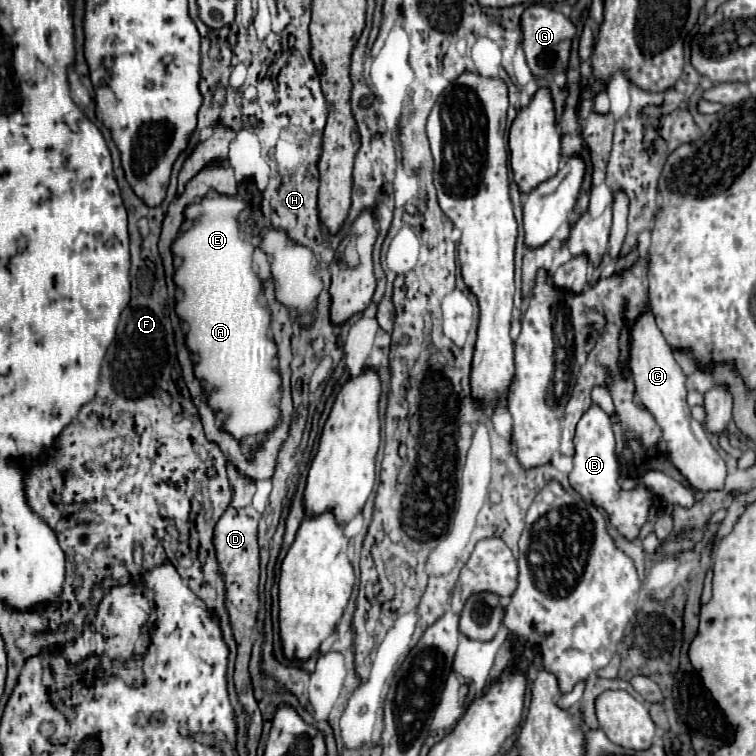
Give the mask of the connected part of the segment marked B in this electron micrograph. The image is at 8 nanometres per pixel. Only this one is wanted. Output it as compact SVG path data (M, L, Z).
M591 405L583 413L581 421L577 423L573 443L575 443L575 455L573 455L573 471L569 473L569 485L583 499L593 501L597 507L605 509L611 525L625 539L633 541L649 517L649 511L655 503L655 495L643 483L639 483L637 487L629 491L625 491L619 485L619 467L617 467L617 457L615 457L615 435L613 435L611 417L599 405Z

